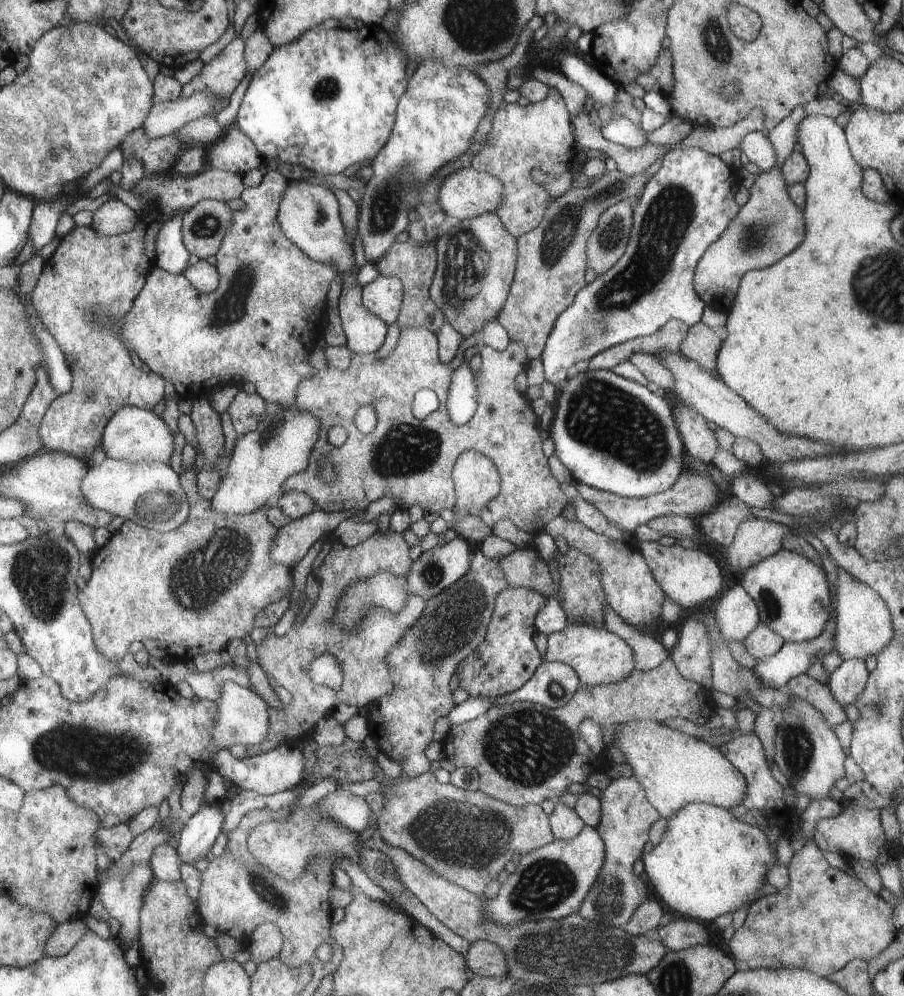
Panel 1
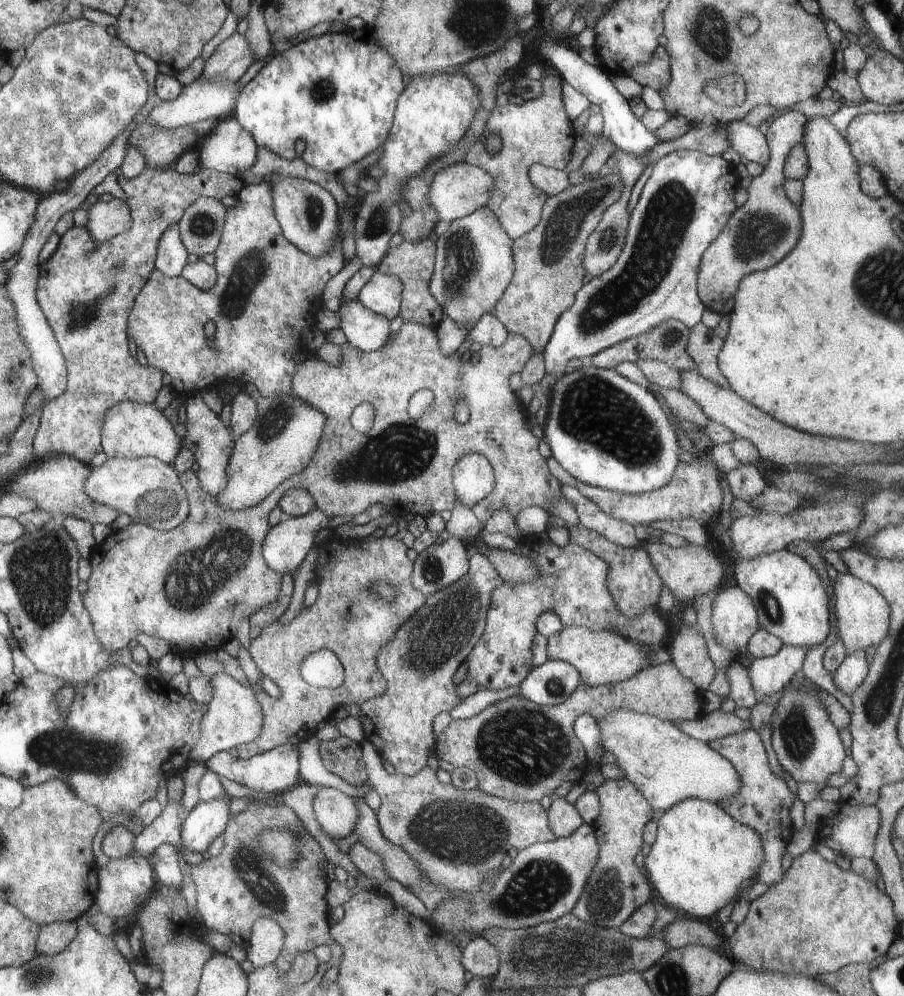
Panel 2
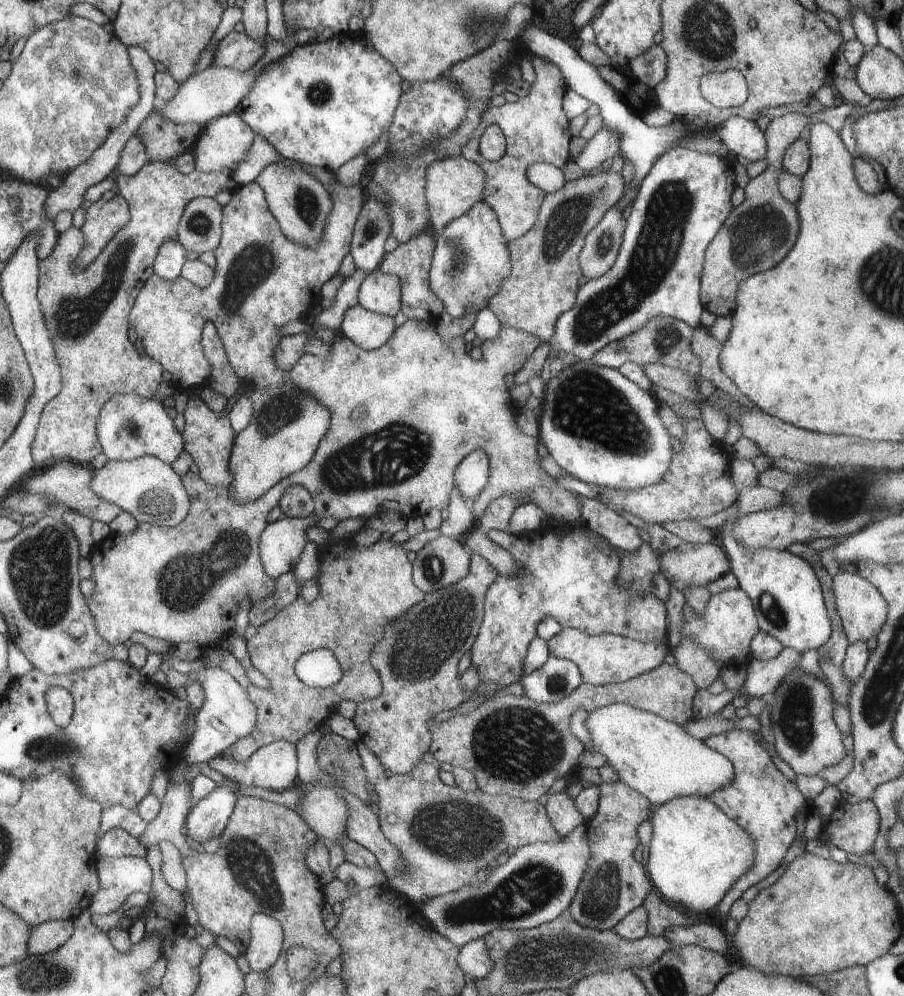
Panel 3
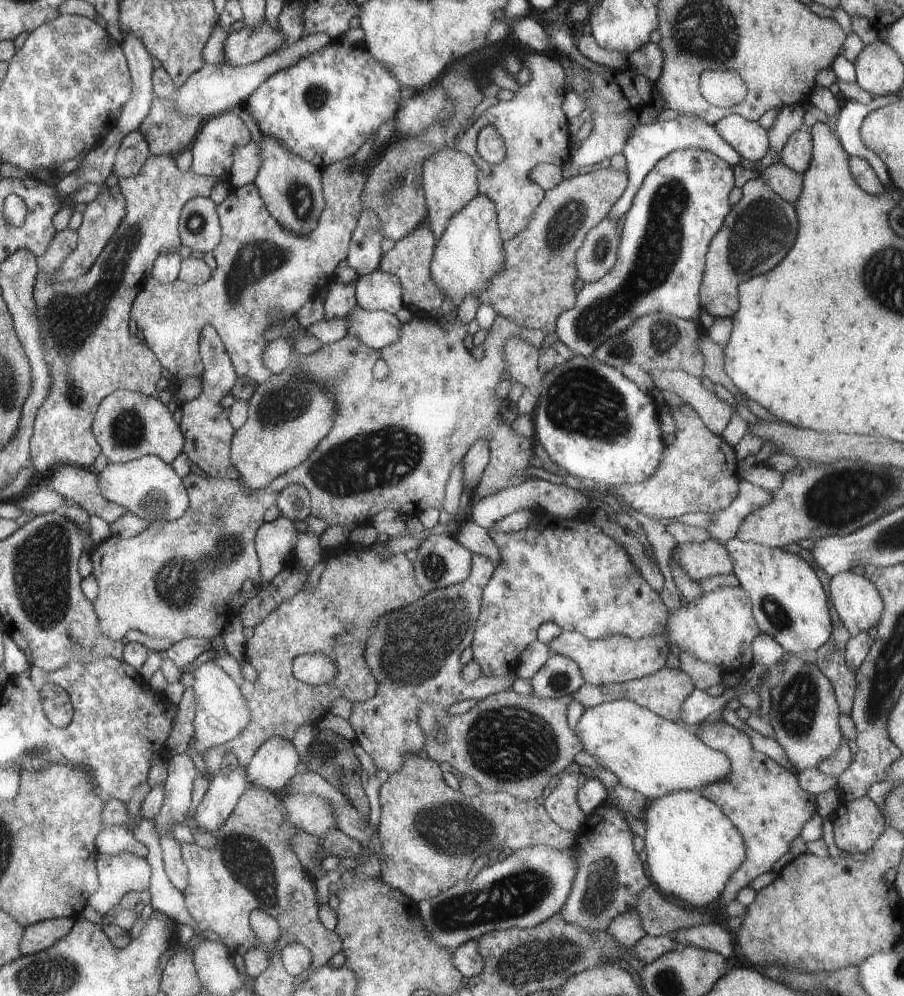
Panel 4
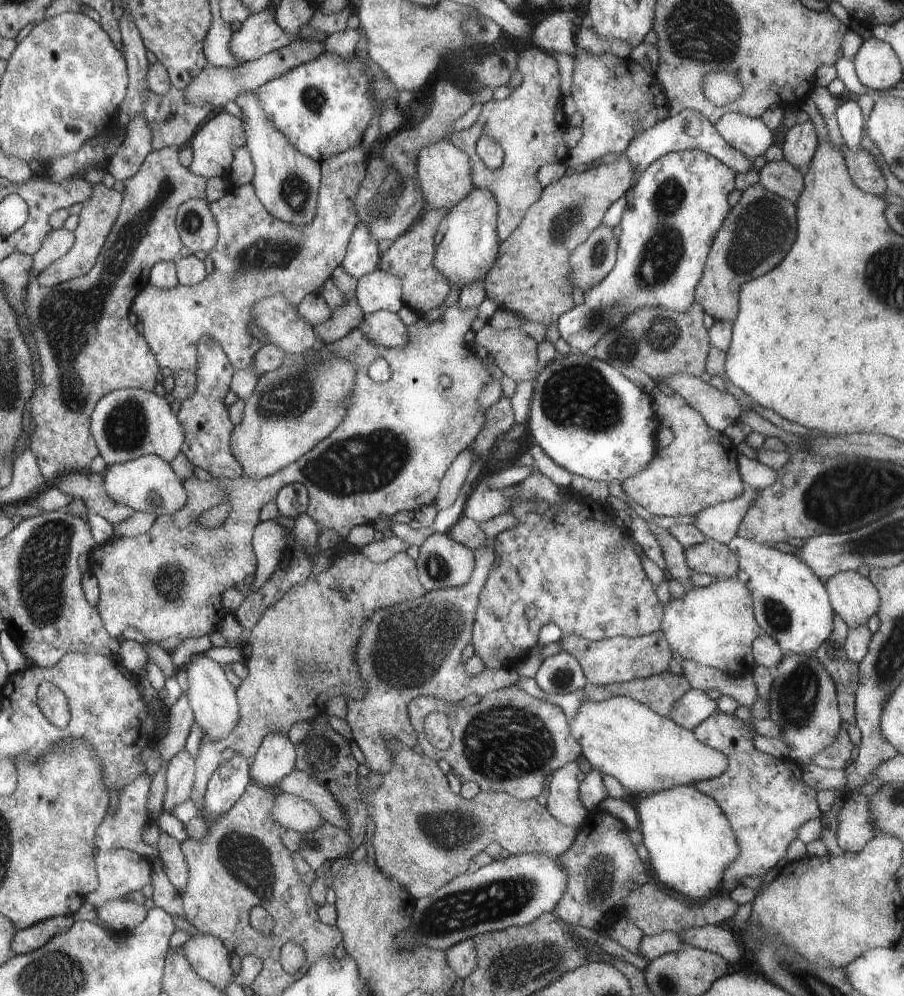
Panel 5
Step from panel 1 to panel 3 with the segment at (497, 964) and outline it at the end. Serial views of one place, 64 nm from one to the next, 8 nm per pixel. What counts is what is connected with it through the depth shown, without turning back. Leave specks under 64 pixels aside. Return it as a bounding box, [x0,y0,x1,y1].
[457,938,493,980]

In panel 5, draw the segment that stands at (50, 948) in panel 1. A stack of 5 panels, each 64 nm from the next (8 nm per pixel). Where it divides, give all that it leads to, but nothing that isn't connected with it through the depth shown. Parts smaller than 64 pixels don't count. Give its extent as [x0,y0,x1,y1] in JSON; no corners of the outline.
[11,916,73,956]

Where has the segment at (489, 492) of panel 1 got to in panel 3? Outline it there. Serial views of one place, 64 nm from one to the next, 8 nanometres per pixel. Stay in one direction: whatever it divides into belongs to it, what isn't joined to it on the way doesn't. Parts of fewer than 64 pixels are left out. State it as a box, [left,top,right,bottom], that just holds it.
[455,450,487,500]

